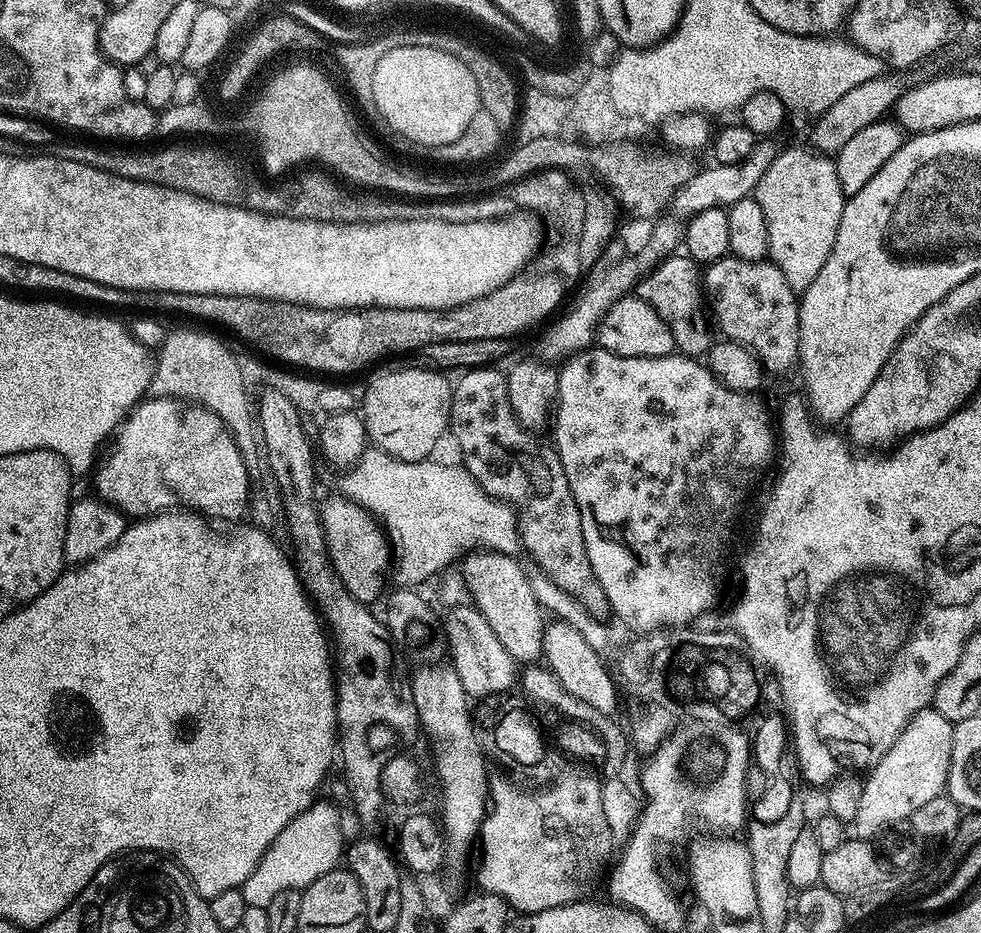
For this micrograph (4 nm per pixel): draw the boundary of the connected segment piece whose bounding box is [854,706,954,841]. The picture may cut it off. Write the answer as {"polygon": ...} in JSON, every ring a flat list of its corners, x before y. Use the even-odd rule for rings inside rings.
{"polygon":[[929,706,917,713,898,742,894,742,894,746,867,773,869,776,864,780,862,806,858,806,854,821,855,835,859,839,871,841,879,837,889,826,899,825,899,820,907,821,918,806,930,802,930,798,941,795,947,789,954,746,953,727,953,721,942,718,935,707]]}

